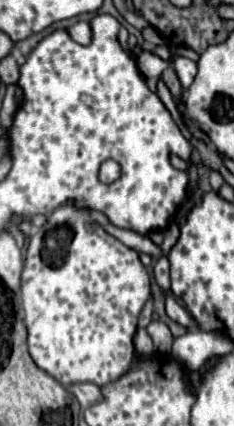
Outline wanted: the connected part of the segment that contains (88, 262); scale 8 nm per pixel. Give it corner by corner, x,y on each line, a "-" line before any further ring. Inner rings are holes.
66,203
50,213
46,225
30,237
20,293
26,309
24,323
28,329
30,357
60,385
68,387
68,383
82,381
104,385
128,371
136,357
132,337
140,309
150,297
150,277
138,253
94,223
88,209
76,209
72,203

